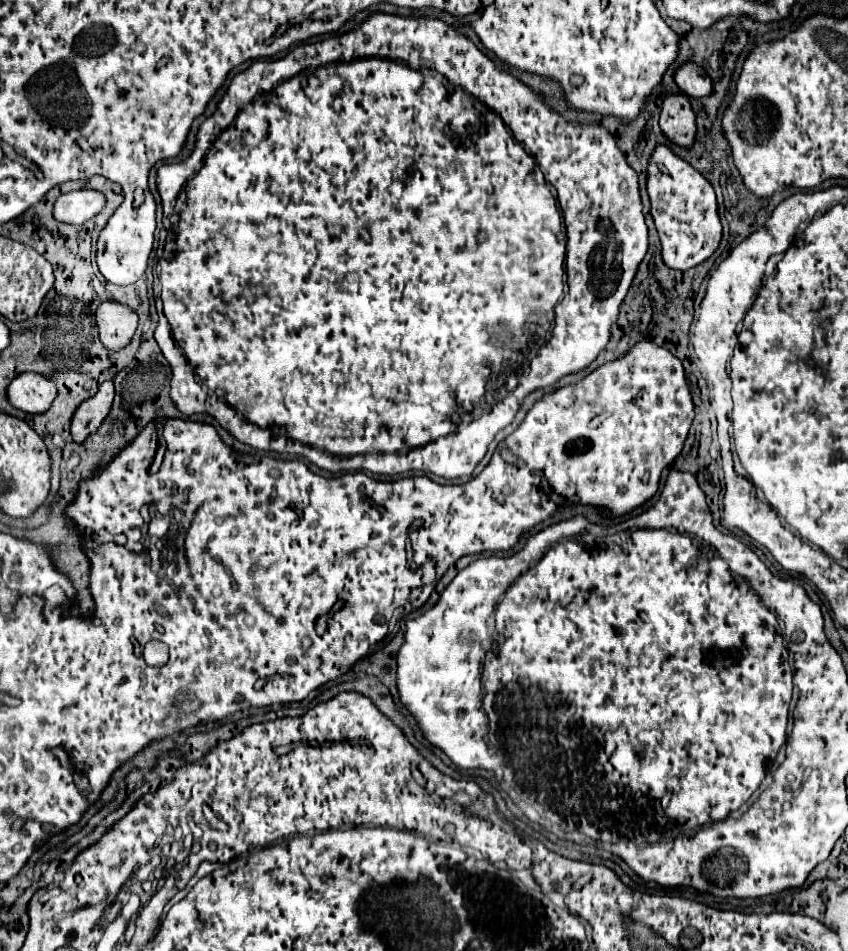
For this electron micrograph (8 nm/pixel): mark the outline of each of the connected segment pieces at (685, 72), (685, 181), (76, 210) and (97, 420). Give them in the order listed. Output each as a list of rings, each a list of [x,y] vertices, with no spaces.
[[[684,64],[682,68],[678,68],[674,80],[676,80],[678,88],[684,94],[688,94],[690,98],[706,98],[706,96],[710,96],[714,92],[712,80],[696,64]]]
[[[658,146],[650,158],[648,194],[652,202],[650,214],[662,242],[664,264],[668,268],[680,272],[690,270],[708,260],[718,250],[722,240],[722,224],[714,188],[700,172],[696,172],[688,162],[680,160],[666,146]]]
[[[78,190],[64,194],[54,204],[54,216],[60,222],[84,224],[106,208],[106,196],[98,190]]]
[[[106,380],[100,384],[98,392],[84,400],[78,410],[72,416],[72,438],[74,442],[84,442],[86,436],[90,436],[100,424],[102,420],[108,416],[110,408],[112,408],[112,400],[114,400],[114,384],[112,380]]]

